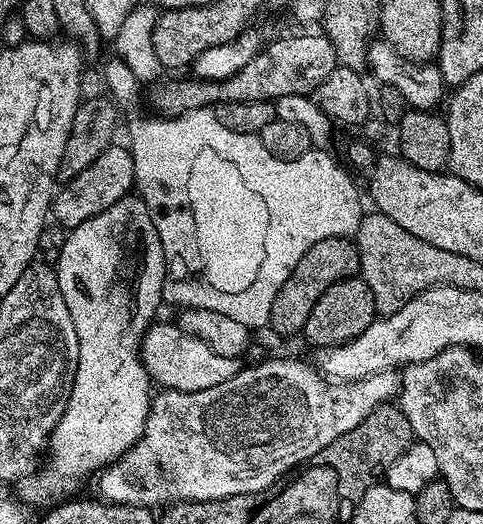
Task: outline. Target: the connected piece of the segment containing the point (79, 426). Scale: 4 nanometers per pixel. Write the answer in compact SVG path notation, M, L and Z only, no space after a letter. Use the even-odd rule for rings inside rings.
M136 194L123 196L111 205L111 209L83 221L83 225L72 228L66 235L69 236L57 255L55 270L59 293L63 293L67 313L72 313L75 321L75 337L79 341L77 372L67 409L47 440L49 475L20 484L27 502L49 503L45 505L53 505L72 496L69 494L80 485L81 479L87 478L92 471L100 472L110 463L115 463L140 441L151 406L151 378L141 360L141 342L158 318L157 306L163 303L165 279L164 251L159 233L151 221L147 205Z

